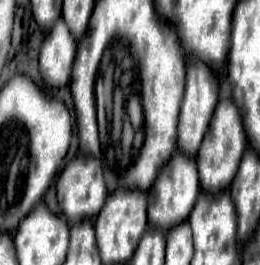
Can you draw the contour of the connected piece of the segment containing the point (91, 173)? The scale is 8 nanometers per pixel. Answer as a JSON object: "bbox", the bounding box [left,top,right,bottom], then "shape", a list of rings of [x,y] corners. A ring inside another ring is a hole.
{"bbox":[56,154,108,224],"shape":[[[84,154],[72,158],[62,170],[56,190],[62,214],[72,224],[74,220],[92,220],[98,216],[108,192],[100,160]]]}

